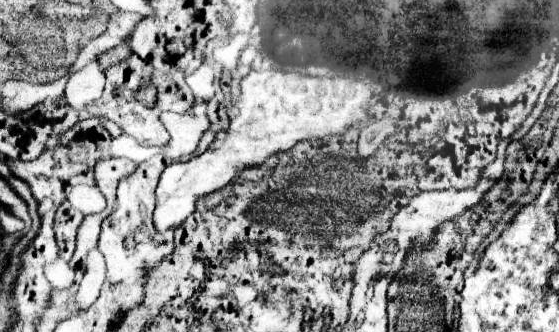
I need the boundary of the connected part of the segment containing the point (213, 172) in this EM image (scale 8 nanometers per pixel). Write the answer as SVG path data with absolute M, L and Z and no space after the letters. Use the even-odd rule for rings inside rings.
M259 69L251 71L241 81L241 99L233 103L229 109L229 129L219 133L217 139L209 145L209 149L203 155L197 155L185 163L171 163L157 185L157 207L153 211L153 225L159 233L179 227L185 223L189 215L195 213L195 197L203 197L215 189L225 187L231 183L237 173L245 167L263 163L269 155L291 149L297 141L303 139L321 139L325 135L337 135L343 133L347 127L351 127L357 121L367 121L367 109L371 105L371 91L363 85L363 81L353 79L345 73L329 79L329 77L303 77L295 71L283 71L283 69Z

